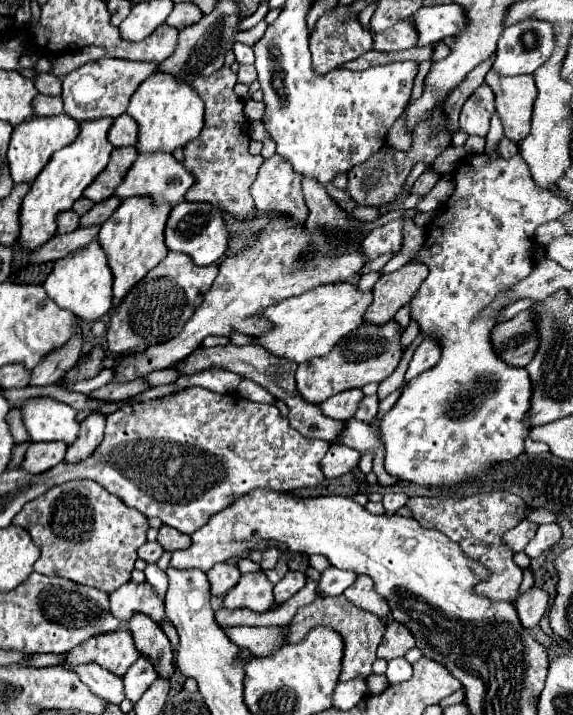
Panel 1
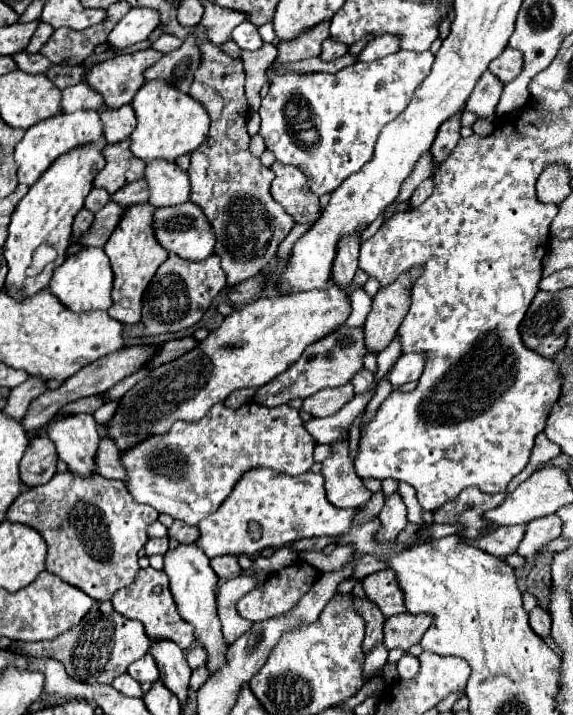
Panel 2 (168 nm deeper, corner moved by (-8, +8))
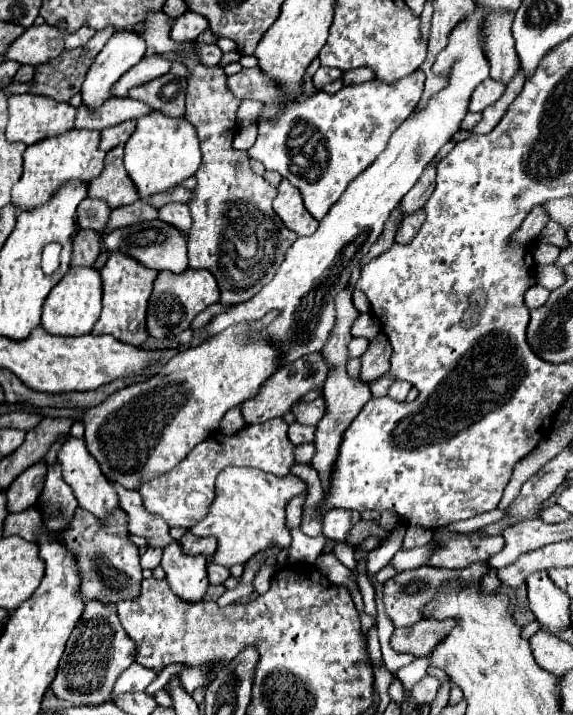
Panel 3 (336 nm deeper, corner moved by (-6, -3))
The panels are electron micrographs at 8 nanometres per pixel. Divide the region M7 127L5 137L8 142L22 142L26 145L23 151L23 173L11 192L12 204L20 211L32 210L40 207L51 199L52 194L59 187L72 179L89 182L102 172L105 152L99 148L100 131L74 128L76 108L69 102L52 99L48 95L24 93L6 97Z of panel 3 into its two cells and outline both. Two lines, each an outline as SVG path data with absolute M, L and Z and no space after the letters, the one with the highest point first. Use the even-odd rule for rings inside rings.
M24 93L6 97L7 127L5 137L8 142L22 142L26 146L40 142L42 139L65 134L74 128L76 108L69 102L52 99L48 95Z
M70 129L65 134L51 136L40 142L26 146L23 151L23 173L11 192L12 204L20 211L40 207L51 199L59 187L72 179L89 182L102 172L105 152L99 148L100 131L89 129Z

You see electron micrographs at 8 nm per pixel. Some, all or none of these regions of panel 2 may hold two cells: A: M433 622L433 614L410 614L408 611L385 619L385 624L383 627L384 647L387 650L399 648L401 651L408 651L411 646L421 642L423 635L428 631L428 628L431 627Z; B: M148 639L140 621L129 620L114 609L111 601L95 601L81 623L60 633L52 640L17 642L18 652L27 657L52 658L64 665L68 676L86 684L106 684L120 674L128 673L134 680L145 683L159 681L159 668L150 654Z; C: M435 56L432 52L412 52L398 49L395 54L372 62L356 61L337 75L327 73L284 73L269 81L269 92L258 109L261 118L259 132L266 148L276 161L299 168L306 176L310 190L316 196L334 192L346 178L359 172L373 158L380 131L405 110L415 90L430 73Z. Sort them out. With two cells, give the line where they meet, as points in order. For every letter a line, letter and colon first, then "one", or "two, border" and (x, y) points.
A: one
B: two, border (149, 651), (138, 657), (125, 670), (126, 672)
C: one

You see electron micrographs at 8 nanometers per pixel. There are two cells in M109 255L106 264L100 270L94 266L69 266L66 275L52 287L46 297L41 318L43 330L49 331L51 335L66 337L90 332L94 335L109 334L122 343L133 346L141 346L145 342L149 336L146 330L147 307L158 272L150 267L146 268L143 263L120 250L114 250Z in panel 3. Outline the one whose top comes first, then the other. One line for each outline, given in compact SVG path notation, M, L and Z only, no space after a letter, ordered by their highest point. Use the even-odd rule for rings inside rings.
M114 250L109 255L106 264L99 270L103 286L103 306L92 333L113 335L122 343L141 346L149 336L146 330L147 307L158 272L150 267L146 268L143 263L120 250Z
M69 266L66 275L52 287L42 309L41 326L51 335L80 336L92 332L102 312L103 286L98 269Z

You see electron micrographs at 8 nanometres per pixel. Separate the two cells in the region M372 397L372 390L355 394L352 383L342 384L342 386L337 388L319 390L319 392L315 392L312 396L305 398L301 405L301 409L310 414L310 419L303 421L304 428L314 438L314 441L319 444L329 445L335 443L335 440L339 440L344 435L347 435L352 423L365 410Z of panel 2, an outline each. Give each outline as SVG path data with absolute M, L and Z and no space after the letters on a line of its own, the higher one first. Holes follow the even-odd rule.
M352 383L337 388L325 388L303 400L302 410L310 417L326 417L339 410L354 398Z
M372 390L355 394L354 398L346 403L339 412L326 417L310 417L310 419L303 421L304 428L319 444L335 443L335 440L347 435L352 423L365 410L372 397Z

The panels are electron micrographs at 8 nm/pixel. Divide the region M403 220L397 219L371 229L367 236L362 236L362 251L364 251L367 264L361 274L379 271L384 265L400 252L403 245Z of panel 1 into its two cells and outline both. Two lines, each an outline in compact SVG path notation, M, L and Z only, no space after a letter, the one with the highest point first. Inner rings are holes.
M397 219L371 229L367 236L362 236L362 251L367 261L386 253L400 252L403 245L403 220Z
M386 253L373 258L373 260L367 261L367 264L364 265L364 269L362 269L361 274L381 270L381 268L384 268L384 265L390 261L393 256L395 256L395 253Z

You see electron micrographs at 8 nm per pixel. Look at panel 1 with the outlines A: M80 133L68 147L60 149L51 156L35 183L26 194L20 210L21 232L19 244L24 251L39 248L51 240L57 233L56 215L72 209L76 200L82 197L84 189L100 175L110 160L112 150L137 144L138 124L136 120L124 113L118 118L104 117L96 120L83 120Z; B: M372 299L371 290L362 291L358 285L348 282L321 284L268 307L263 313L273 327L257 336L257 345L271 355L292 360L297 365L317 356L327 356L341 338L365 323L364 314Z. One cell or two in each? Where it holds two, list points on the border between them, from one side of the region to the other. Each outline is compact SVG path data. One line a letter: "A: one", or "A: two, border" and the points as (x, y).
A: two, border (114, 119), (107, 131), (107, 139), (114, 146)
B: one

